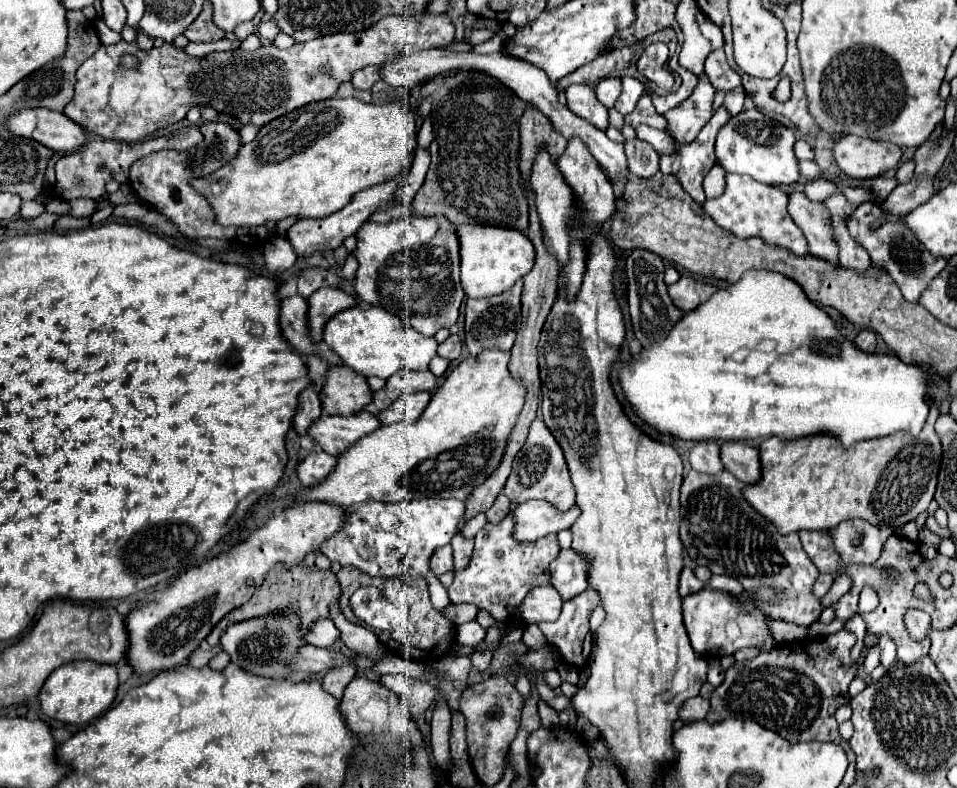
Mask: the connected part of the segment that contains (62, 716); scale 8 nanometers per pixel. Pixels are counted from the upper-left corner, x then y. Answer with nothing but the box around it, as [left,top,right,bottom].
[40,659,118,725]

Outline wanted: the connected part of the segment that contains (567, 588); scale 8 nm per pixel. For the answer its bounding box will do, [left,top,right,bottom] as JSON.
[550,547,590,601]

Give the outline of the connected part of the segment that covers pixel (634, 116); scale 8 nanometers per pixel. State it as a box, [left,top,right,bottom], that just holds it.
[624,93,668,131]

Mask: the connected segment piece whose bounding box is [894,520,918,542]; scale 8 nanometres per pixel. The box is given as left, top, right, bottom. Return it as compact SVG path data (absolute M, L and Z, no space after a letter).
M914 520L908 522L906 525L899 527L894 530L894 533L908 538L910 541L917 542L918 539L918 529Z

